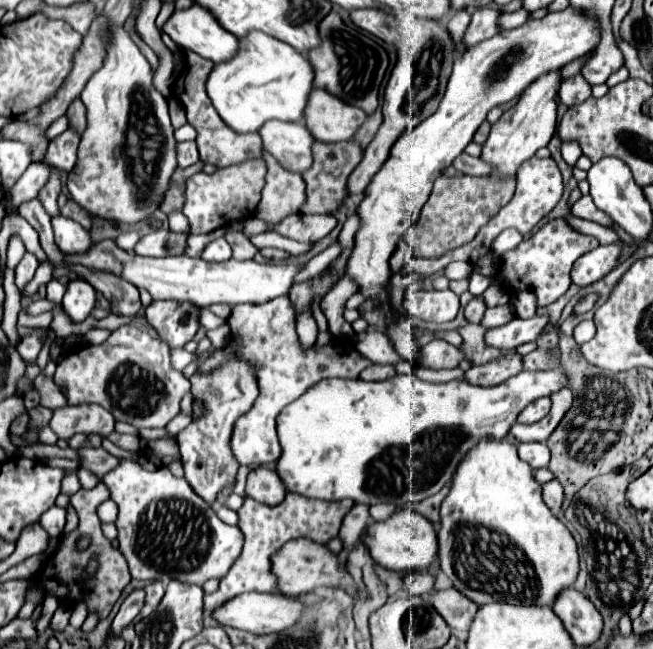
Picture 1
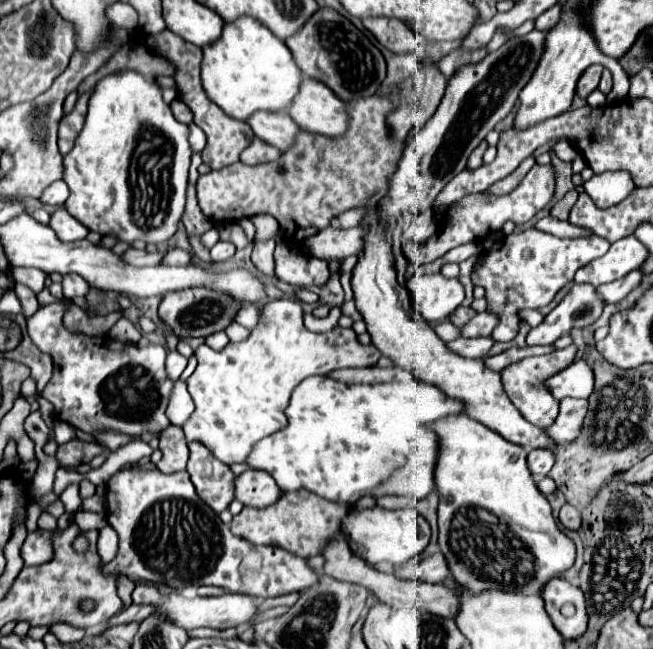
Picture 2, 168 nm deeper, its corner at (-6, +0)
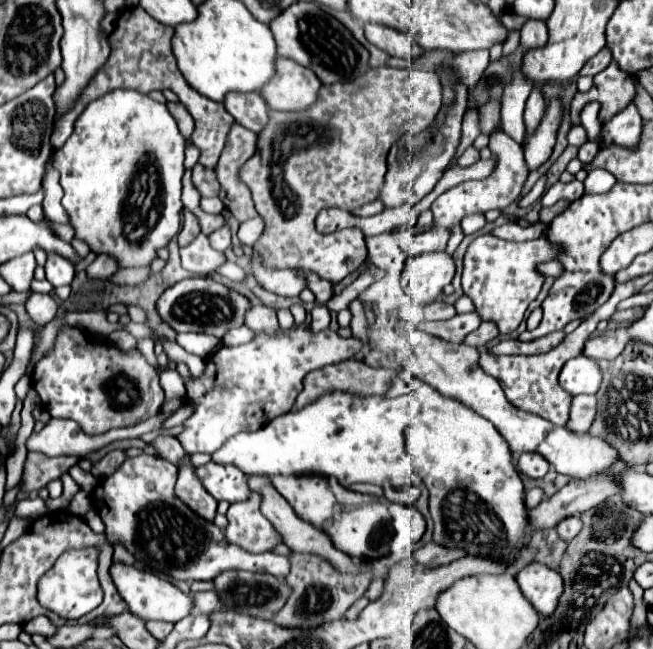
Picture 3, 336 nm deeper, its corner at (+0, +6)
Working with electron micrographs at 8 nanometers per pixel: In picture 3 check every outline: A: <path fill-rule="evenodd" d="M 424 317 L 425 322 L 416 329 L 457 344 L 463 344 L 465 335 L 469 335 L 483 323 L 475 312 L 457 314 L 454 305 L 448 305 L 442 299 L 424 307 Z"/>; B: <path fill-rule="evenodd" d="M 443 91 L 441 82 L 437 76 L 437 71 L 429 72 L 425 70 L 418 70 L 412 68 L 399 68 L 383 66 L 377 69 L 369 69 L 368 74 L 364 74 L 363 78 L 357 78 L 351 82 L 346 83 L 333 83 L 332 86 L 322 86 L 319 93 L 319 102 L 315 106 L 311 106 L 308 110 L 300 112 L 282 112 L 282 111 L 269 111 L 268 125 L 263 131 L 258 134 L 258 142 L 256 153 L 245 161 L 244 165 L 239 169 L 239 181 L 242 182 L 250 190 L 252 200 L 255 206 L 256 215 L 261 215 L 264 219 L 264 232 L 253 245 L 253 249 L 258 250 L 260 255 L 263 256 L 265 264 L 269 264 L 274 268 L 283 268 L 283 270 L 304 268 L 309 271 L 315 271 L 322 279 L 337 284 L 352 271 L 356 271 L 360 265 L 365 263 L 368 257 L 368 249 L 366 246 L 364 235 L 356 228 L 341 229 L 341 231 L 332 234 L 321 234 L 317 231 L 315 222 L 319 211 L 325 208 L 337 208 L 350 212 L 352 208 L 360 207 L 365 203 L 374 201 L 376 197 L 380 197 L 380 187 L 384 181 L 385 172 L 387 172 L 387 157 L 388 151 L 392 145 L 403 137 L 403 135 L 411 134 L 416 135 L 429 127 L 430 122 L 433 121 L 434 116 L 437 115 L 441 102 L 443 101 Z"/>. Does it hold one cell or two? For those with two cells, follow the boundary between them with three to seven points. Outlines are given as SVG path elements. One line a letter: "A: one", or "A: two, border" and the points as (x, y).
A: two, border (457, 314), (450, 318), (425, 322)
B: one

